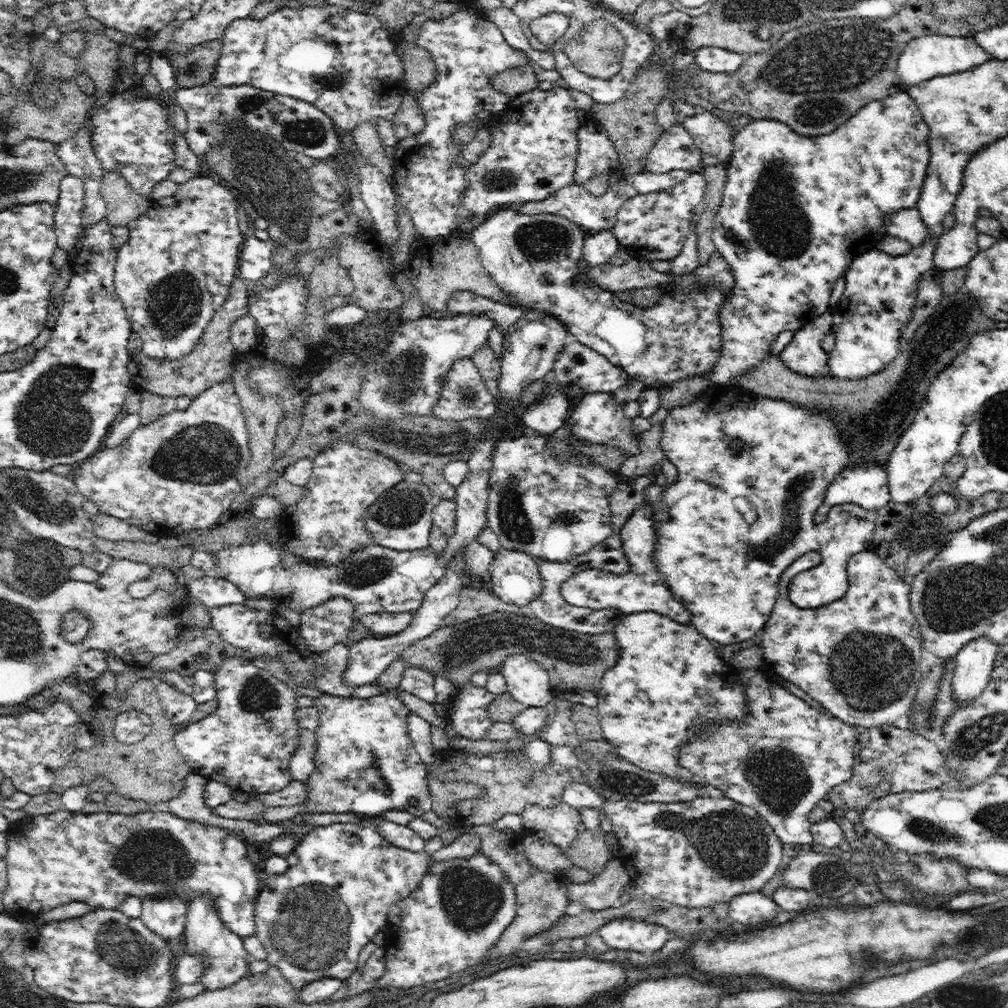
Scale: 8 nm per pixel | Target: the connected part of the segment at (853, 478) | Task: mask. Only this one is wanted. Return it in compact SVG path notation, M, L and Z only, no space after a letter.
M846 465L828 486L823 504L814 522L826 521L829 511L837 505L854 504L865 510L882 509L891 500L888 476L884 466Z

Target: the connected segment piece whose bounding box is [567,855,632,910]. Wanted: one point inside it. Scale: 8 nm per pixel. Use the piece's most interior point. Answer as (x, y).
(606, 890)

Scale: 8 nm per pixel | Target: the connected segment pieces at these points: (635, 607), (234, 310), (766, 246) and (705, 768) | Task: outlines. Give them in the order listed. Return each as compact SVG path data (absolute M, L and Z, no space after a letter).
M652 482L646 490L644 506L640 506L640 510L636 510L622 526L622 547L629 560L630 570L625 575L616 575L600 569L588 569L574 574L561 584L561 596L566 604L592 610L611 609L618 611L622 616L651 611L669 617L676 625L691 625L690 612L680 601L672 597L672 591L666 585L662 572L658 571L658 567L652 561L659 540L654 521L655 507L664 490L664 487Z
M237 277L230 286L229 297L226 302L215 311L210 320L200 344L194 346L194 350L184 358L178 360L158 360L146 356L142 351L129 354L128 373L132 386L139 391L148 391L162 396L187 396L190 400L195 399L212 385L230 380L240 355L231 344L229 334L231 326L244 314L248 313L249 282L244 282Z
M906 90L891 94L882 100L873 100L865 104L858 114L849 118L848 122L841 124L831 134L818 137L806 137L794 132L787 124L772 119L752 120L743 127L734 138L734 150L726 160L727 177L721 204L714 216L714 226L711 239L717 251L724 257L726 264L730 265L734 275L735 286L730 290L730 298L722 304L722 310L718 310L718 322L722 325L720 342L722 345L720 358L716 366L710 372L708 379L716 385L731 387L734 378L742 376L752 367L758 366L771 353L772 344L780 332L784 330L800 330L814 318L822 316L830 309L830 295L836 280L842 277L856 255L878 248L879 242L886 235L885 218L890 213L897 213L900 209L914 208L920 198L922 187L927 177L927 168L930 162L931 152L928 144L930 128L924 120L916 101L910 97Z
M740 668L737 669L737 672L742 682L741 688L744 688L744 695L746 695L748 712L744 714L744 718L742 718L742 720L734 718L734 720L726 720L726 724L722 722L722 724L718 724L718 726L714 726L714 724L708 722L710 726L700 728L700 730L704 730L704 732L702 732L700 736L696 736L696 740L692 740L688 746L680 746L682 750L680 750L680 754L678 754L678 756L680 756L678 764L680 764L681 768L682 766L686 768L684 771L690 774L690 778L692 778L695 783L704 783L706 785L711 784L712 786L722 790L724 796L728 797L730 800L750 806L754 810L758 811L758 814L770 823L770 826L774 829L774 834L778 835L782 844L788 843L800 846L813 846L811 823L808 819L808 814L812 812L812 808L814 808L814 806L821 803L820 800L827 797L834 786L846 782L853 776L853 748L857 738L858 726L844 722L842 719L834 717L826 711L822 712L810 707L810 705L808 705L804 700L790 693L790 691L783 687L782 684L778 683L776 679L766 677L763 672L758 669L748 670L746 668Z

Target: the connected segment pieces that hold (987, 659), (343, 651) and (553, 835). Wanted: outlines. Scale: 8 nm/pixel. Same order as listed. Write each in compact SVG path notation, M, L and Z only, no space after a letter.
M980 636L970 640L958 651L951 680L958 707L978 698L990 682L998 645L1000 644Z
M342 642L329 648L322 653L316 653L314 658L314 682L311 686L316 686L324 693L334 696L350 697L354 692L354 686L346 685L342 681L344 670L348 666L348 656L350 649L346 643Z
M564 801L552 808L542 808L540 805L526 806L522 815L525 834L540 841L550 841L561 849L566 849L572 844L582 822L579 809Z

